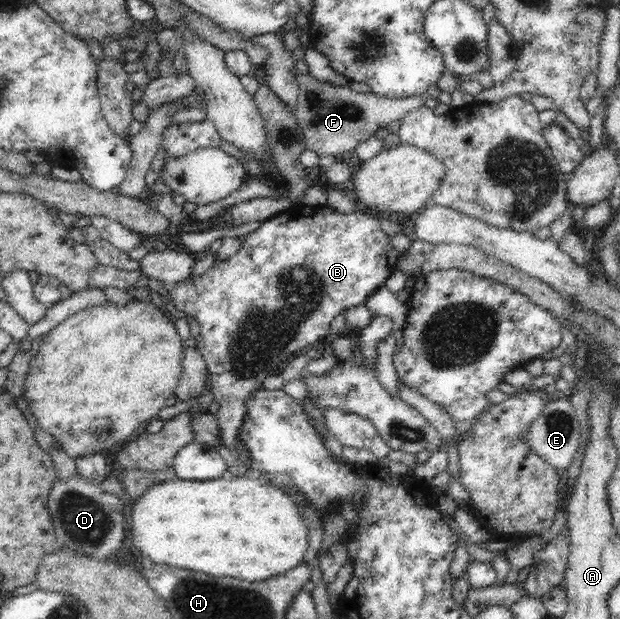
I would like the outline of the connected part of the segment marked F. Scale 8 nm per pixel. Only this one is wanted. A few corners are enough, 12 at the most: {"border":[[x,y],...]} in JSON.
{"border":[[299,80],[305,149],[341,159],[425,105]]}

